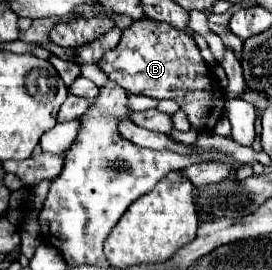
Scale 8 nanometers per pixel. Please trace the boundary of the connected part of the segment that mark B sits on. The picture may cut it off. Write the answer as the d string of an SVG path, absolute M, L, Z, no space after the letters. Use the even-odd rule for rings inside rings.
M149 19L133 21L131 27L123 29L119 45L107 51L97 65L127 93L177 101L181 111L187 113L191 129L197 129L199 133L211 133L223 115L221 87L217 85L217 81L213 83L209 67L203 61L193 37L167 23ZM217 103L219 117L215 117Z

